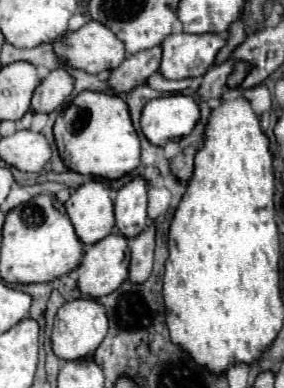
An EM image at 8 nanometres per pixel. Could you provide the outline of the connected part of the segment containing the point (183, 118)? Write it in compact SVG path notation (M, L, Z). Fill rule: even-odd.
M172 93L146 103L142 111L142 131L152 145L166 145L192 133L200 121L198 101L190 95Z

